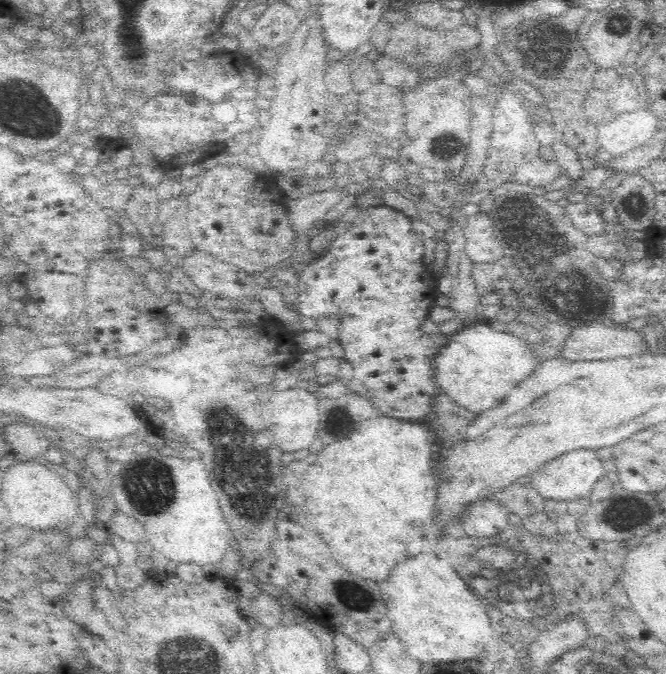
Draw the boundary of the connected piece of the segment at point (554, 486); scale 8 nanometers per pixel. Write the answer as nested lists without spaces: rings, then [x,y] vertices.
[[[572,450],[532,474],[534,488],[544,498],[578,498],[590,494],[606,470],[594,450]]]

